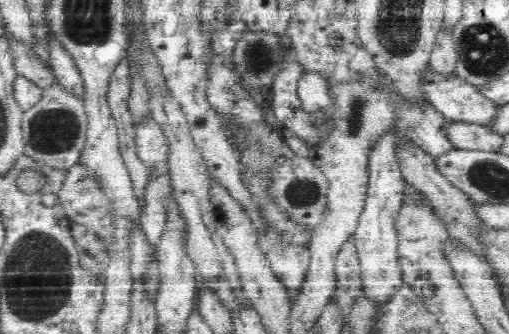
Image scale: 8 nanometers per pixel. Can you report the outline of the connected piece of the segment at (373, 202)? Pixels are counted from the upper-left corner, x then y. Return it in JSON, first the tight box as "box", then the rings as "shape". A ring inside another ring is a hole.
{"box":[352,132,407,303],"shape":[[[389,132],[369,155],[369,188],[356,231],[352,234],[360,264],[360,275],[366,293],[383,303],[399,285],[402,274],[397,262],[397,231],[395,220],[404,200],[407,185],[396,158],[393,132]]]}

